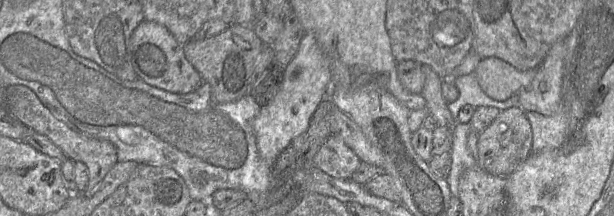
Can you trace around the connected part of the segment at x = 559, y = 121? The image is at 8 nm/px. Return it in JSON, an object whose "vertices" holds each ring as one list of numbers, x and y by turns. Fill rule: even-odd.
{"vertices":[[562,108,552,116,527,111,526,117,532,128,532,153,556,149,562,146,568,136,569,118]]}

